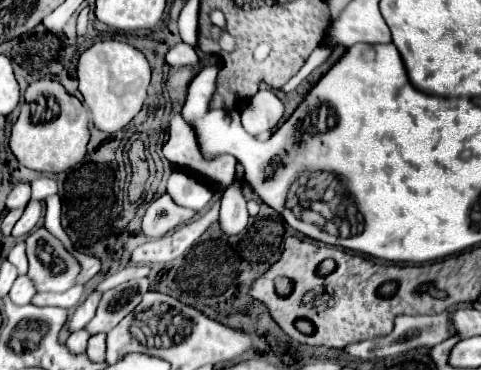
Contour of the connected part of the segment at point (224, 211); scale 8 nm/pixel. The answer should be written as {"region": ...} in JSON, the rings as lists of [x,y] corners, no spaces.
{"region":[[[242,181],[232,183],[224,195],[222,195],[222,203],[220,203],[220,215],[218,215],[218,223],[224,235],[238,235],[242,233],[242,229],[248,223],[248,211],[246,211],[246,199],[240,193]]]}

